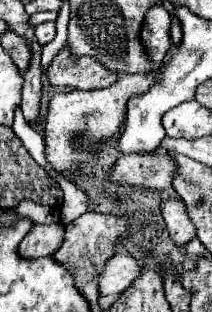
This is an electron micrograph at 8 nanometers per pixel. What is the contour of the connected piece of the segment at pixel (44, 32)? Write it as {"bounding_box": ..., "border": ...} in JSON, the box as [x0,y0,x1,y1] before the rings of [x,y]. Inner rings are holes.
{"bounding_box":[36,22,56,46],"border":[[[44,22],[44,24],[36,26],[36,38],[42,46],[48,44],[54,36],[56,36],[56,24],[54,22]]]}

